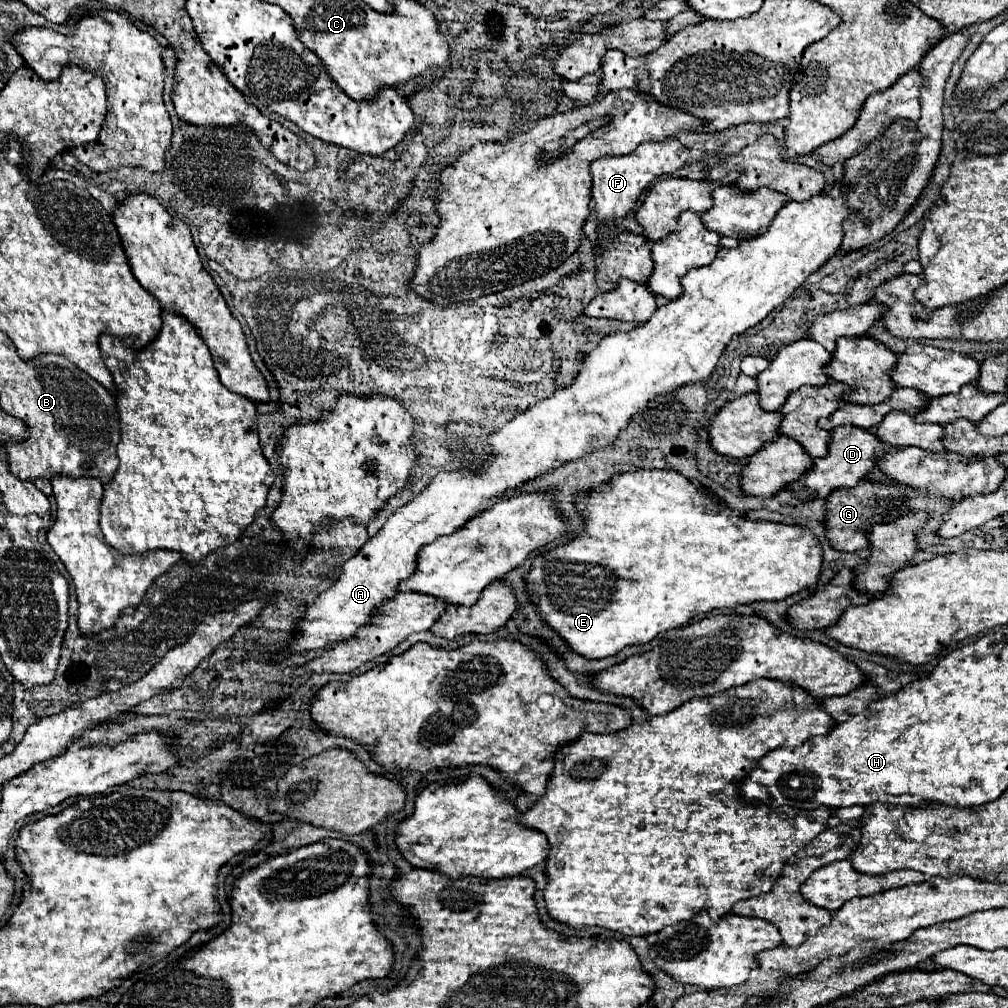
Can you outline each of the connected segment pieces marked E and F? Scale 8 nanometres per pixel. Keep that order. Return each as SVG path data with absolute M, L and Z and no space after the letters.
M640 469L634 473L622 473L616 475L612 483L606 483L604 487L596 487L590 491L590 495L576 499L576 509L586 521L586 529L572 539L570 543L556 547L552 551L546 551L538 555L532 563L532 569L526 577L528 591L532 595L532 601L536 609L540 611L542 619L548 621L548 625L560 633L562 639L568 641L568 645L584 655L586 659L604 659L612 657L618 651L622 651L628 645L642 645L652 641L658 633L676 629L686 625L692 617L708 613L712 609L724 609L724 607L736 607L736 605L748 605L754 601L780 601L786 599L798 591L814 589L818 585L820 573L822 573L822 545L816 539L816 535L810 531L810 527L804 525L786 525L786 523L774 523L774 521L752 521L748 517L736 515L730 507L726 507L722 501L706 493L702 487L696 487L690 479L684 475L678 475L678 471L662 471L662 469Z
M668 139L666 143L642 143L632 153L620 157L602 157L592 163L592 199L594 199L594 215L600 227L612 229L616 225L616 217L626 217L634 211L642 191L658 181L662 175L672 175L688 161L688 147L678 143L676 139Z

